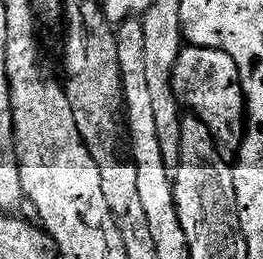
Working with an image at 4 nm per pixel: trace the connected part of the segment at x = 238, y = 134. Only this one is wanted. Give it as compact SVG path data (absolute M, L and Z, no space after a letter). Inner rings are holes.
M185 46L173 67L171 85L177 100L209 127L222 158L235 160L240 154L240 144L244 142L246 104L234 57L218 49Z

